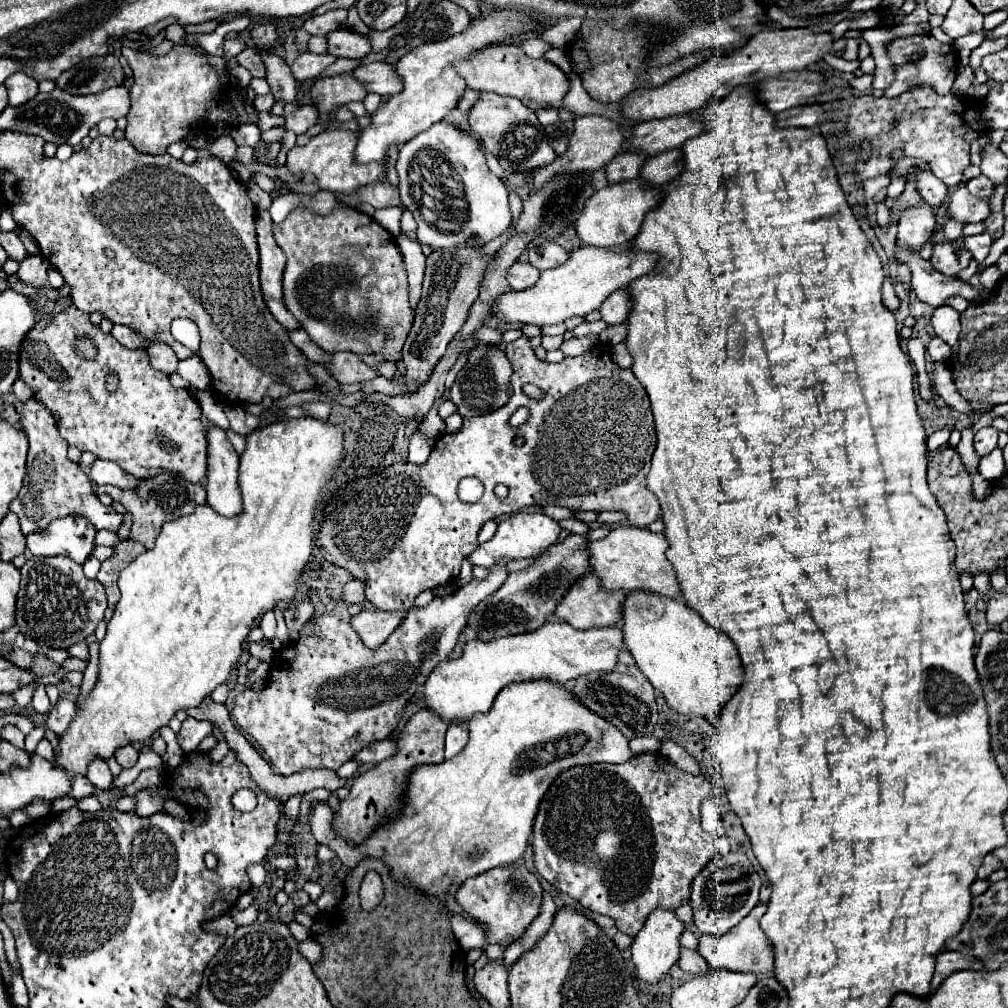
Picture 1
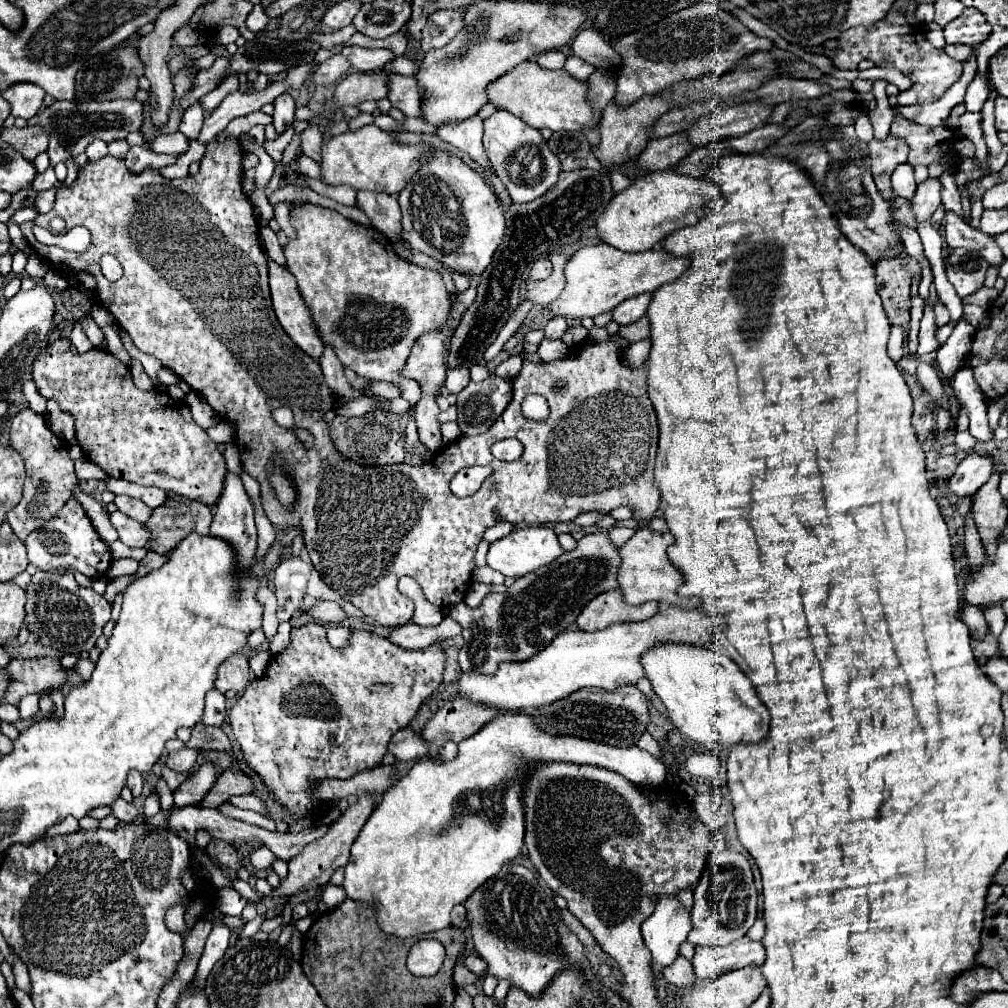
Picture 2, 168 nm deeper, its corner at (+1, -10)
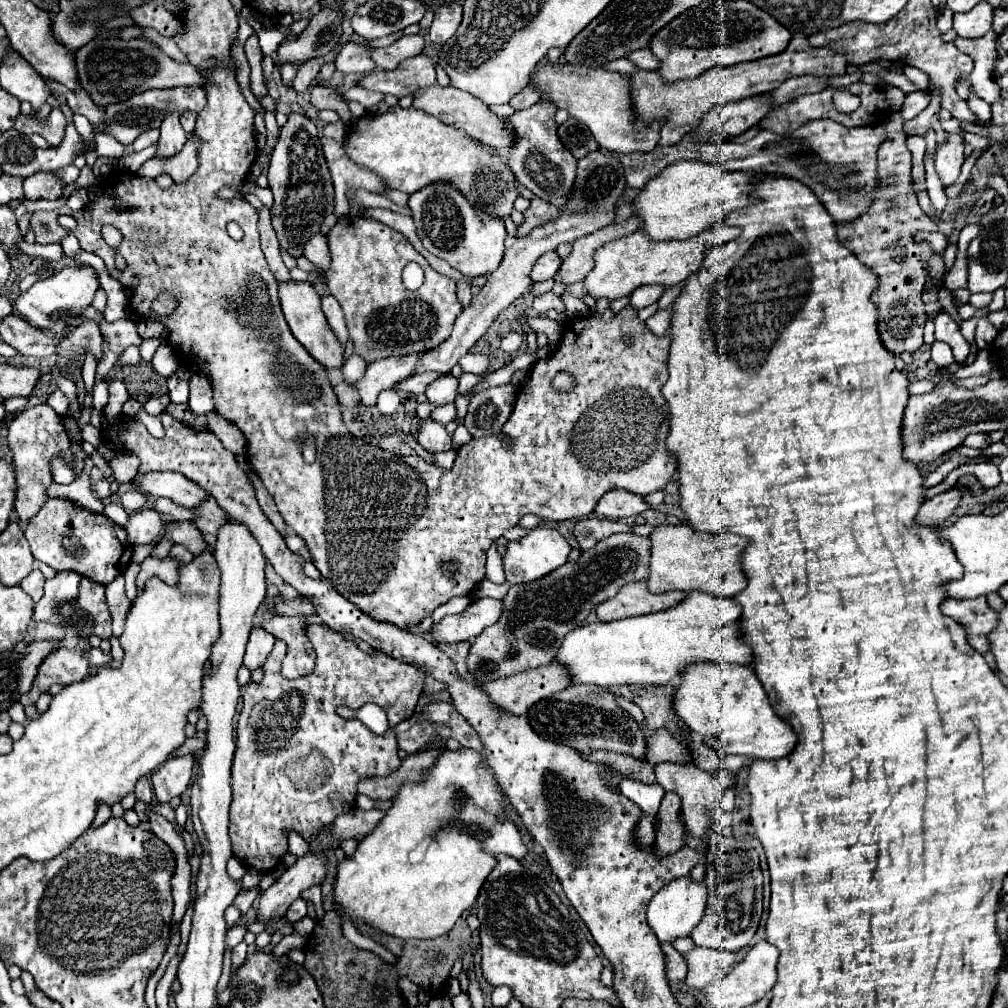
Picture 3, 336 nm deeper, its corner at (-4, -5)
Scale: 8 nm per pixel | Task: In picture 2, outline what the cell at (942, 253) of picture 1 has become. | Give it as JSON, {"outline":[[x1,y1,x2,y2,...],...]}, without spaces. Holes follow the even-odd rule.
{"outline":[[955,248,947,258,945,258,945,272,947,280,953,284,955,292,965,298,979,290,985,280,987,272,987,260,983,260,977,252,971,250,959,250]]}

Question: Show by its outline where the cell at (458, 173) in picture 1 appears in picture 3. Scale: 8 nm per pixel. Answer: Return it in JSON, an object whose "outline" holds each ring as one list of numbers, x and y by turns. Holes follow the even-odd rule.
{"outline":[[436,183,424,187,410,195,408,207,412,209,418,237,432,255,448,261,454,269,468,277,488,275,498,269,504,257,504,223,486,217,486,213,482,213,480,209,470,207,468,199,452,189,452,185]]}

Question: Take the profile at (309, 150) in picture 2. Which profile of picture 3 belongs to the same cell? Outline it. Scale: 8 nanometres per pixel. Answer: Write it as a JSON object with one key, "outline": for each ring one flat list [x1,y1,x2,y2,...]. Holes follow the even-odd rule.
{"outline":[[322,139,322,145,336,189,336,209,334,209,336,217,348,215,348,201,346,201,348,189,364,189,370,193,384,193,388,189,386,183,374,171,356,165,346,155,342,143,336,143,332,139]]}

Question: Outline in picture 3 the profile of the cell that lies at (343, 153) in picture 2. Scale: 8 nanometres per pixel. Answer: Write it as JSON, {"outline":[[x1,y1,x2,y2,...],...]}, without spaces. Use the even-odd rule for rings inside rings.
{"outline":[[394,105,388,109,388,113,368,113,362,115,356,123,352,123,348,139,346,139,346,153,348,157,352,157,352,161,356,161,362,167,372,169,374,173,378,173,380,177,384,177,384,183,390,189,398,189,404,193,416,193,432,183,450,183,456,189,460,189,460,193,470,201,470,205,486,209,490,217,494,219,506,219,512,213,512,205,514,201,520,197,520,193,516,191,516,177,508,165,506,157,500,155,492,155,490,151,480,147,480,141,474,137,468,137,464,131,454,129,450,125,444,125,442,121,438,121,436,117,408,107,402,109,400,105]]}

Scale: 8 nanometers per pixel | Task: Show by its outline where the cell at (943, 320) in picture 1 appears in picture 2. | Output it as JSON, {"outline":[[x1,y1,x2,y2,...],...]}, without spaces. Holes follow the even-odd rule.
{"outline":[[963,366,953,374,951,388,969,414,969,434,977,440,991,440,993,432,987,426,987,400,973,378,971,366]]}

